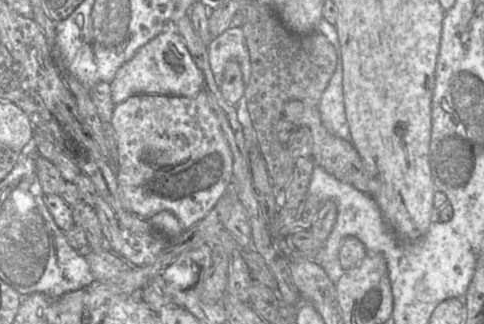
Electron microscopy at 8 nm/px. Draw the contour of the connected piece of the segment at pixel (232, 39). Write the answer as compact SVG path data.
M230 26L214 38L208 48L211 71L217 86L222 85L225 65L230 60L240 64L243 81L247 84L251 76L249 50L241 27Z

